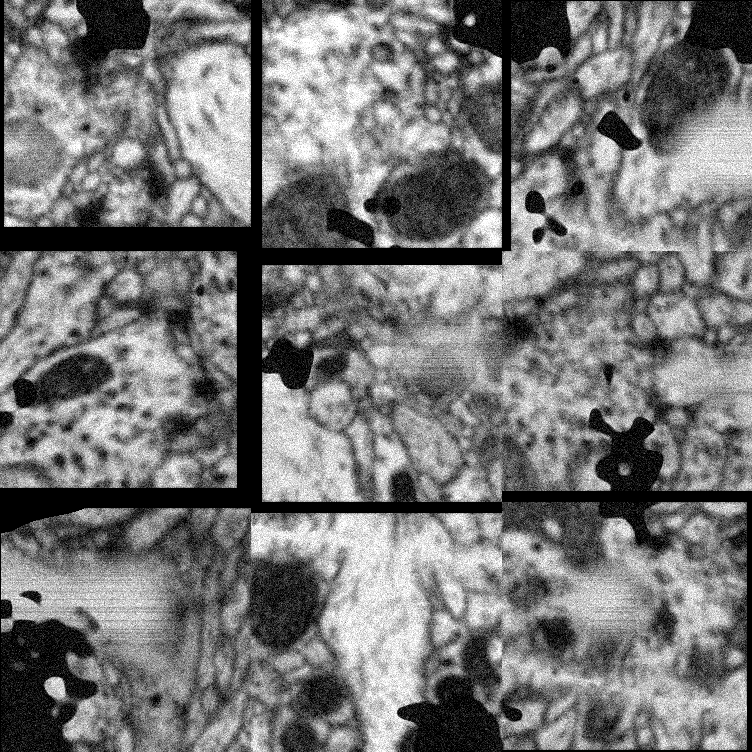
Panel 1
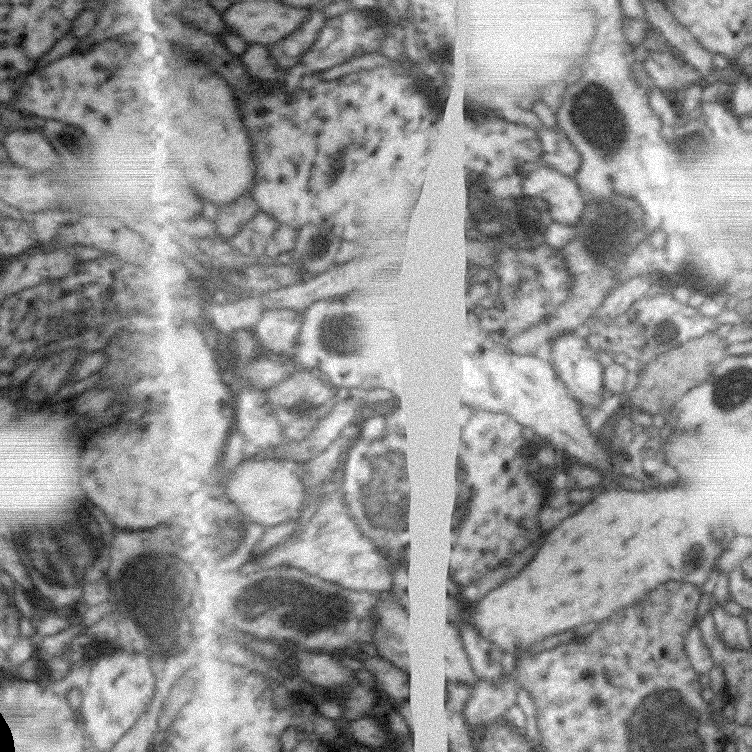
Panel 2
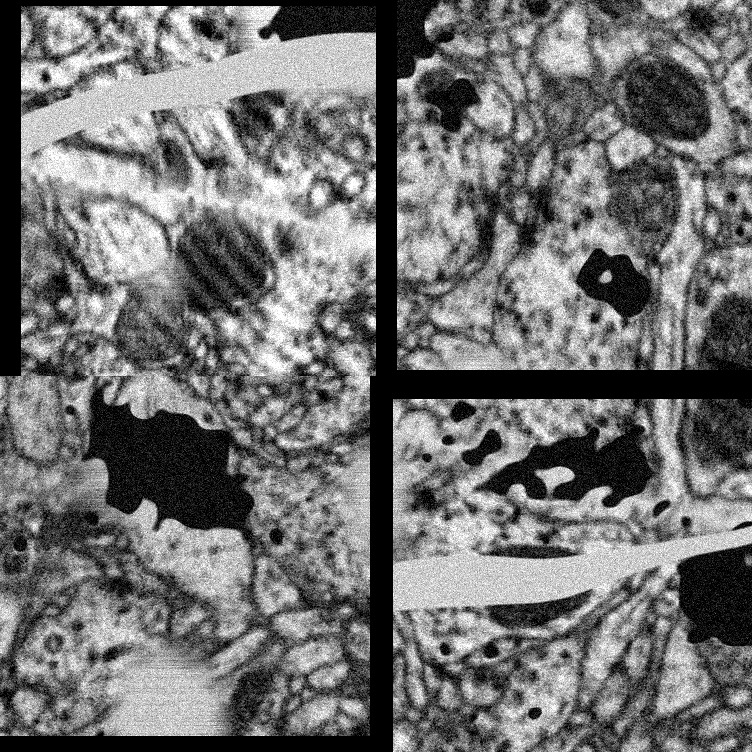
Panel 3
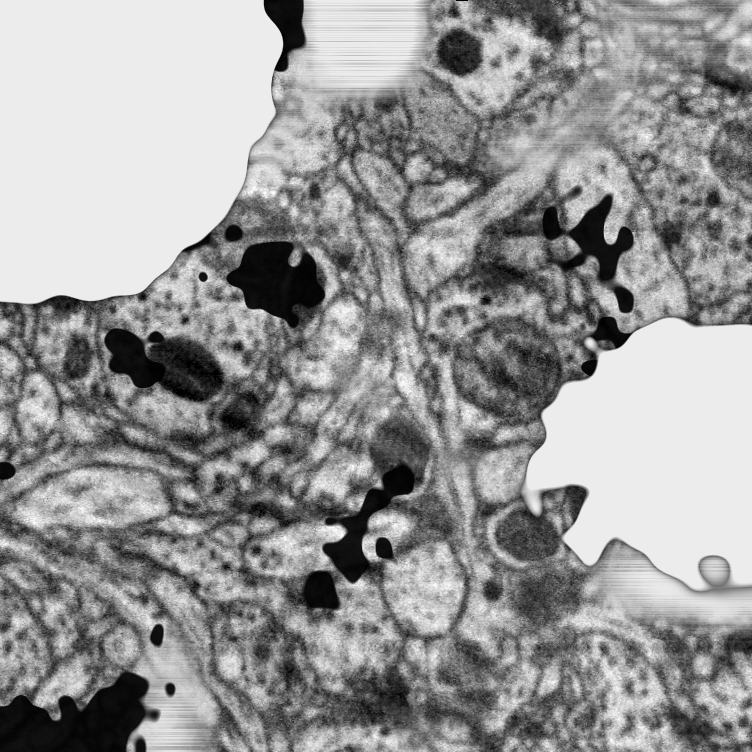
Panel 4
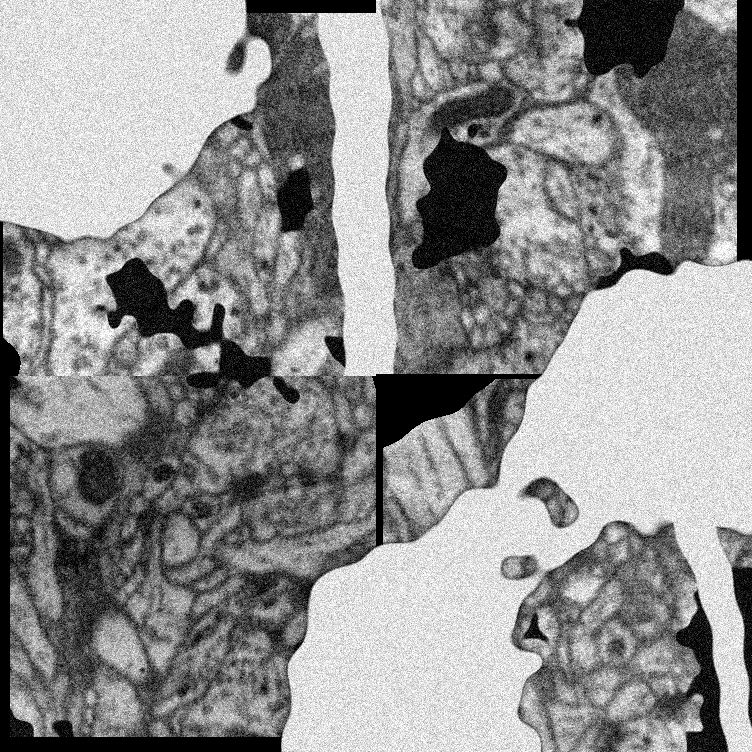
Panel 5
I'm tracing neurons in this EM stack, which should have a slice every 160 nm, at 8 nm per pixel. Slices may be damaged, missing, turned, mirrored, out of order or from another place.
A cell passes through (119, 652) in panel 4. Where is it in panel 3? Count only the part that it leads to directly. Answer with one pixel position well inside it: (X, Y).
(480, 686)

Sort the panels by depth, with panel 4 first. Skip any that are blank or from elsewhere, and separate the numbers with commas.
4, 2, 3, 1, 5

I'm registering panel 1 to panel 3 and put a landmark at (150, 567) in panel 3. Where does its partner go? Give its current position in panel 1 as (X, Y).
(225, 24)

